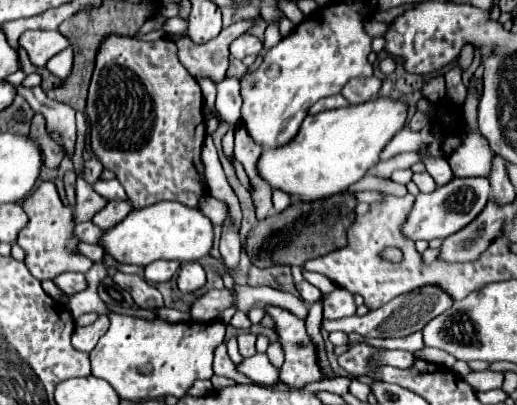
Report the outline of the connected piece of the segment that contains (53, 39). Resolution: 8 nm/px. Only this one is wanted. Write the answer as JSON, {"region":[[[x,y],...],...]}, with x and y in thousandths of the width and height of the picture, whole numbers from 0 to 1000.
{"region":[[[54,74],[39,89],[39,114],[50,119],[58,153],[66,163],[89,163],[89,153],[132,119],[132,99],[112,79],[85,79],[85,74]]]}

